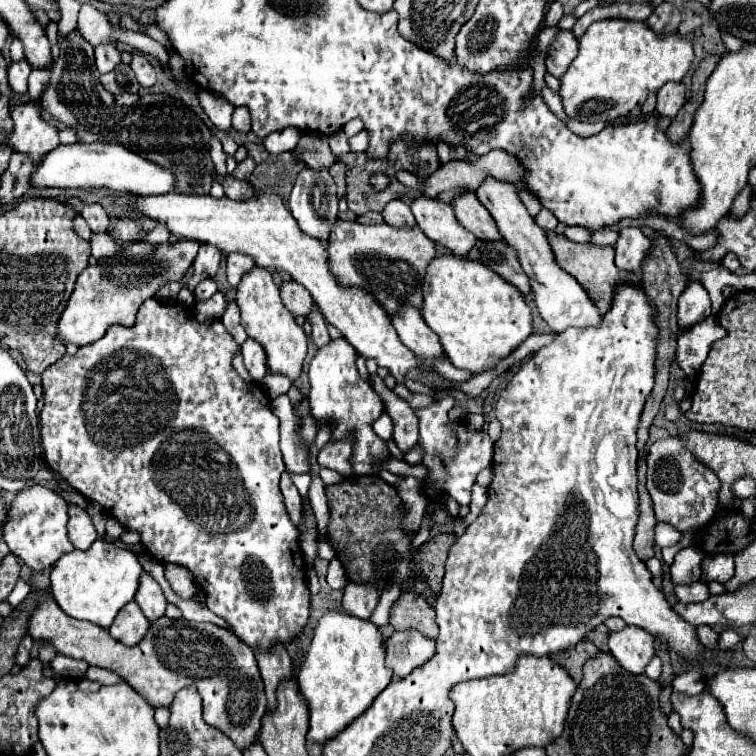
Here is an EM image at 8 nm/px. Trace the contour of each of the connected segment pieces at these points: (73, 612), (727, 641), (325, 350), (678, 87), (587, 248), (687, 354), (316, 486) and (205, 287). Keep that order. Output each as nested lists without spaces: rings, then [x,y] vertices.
[[[96,539],[96,543],[92,543],[88,551],[74,549],[56,561],[50,575],[50,587],[56,603],[66,615],[108,629],[118,611],[134,599],[142,573],[144,569],[130,549],[118,547],[116,543],[110,543],[106,539]]]
[[[724,629],[720,635],[720,647],[722,649],[732,649],[734,645],[738,645],[738,641],[740,641],[740,637],[732,629]]]
[[[332,339],[328,345],[320,347],[310,361],[308,377],[310,377],[310,411],[314,417],[330,419],[330,425],[334,429],[334,439],[344,435],[354,435],[354,475],[368,475],[372,471],[372,461],[386,457],[388,449],[386,443],[372,431],[370,423],[378,419],[384,413],[384,403],[378,397],[378,393],[372,389],[372,385],[360,377],[356,369],[356,357],[358,351],[346,341],[346,339]]]
[[[664,83],[664,87],[660,87],[660,91],[658,91],[656,113],[660,117],[674,119],[684,103],[686,103],[686,87],[684,87],[684,83]]]
[[[552,231],[546,233],[548,235],[548,241],[550,245],[554,247],[554,255],[556,255],[556,261],[560,263],[560,267],[564,271],[568,271],[572,277],[576,277],[576,281],[586,289],[586,293],[590,295],[590,299],[596,303],[600,315],[606,315],[610,305],[612,305],[612,297],[616,293],[616,287],[620,283],[640,283],[640,277],[636,277],[634,273],[628,273],[628,271],[622,271],[614,265],[614,255],[612,255],[612,247],[594,247],[590,243],[584,243],[584,245],[578,245],[578,243],[572,243],[568,241],[564,235],[556,235]]]
[[[710,315],[708,319],[696,323],[696,327],[690,327],[686,333],[682,333],[676,347],[676,363],[686,377],[698,375],[712,343],[720,337],[724,337],[724,329],[718,325],[714,315]]]
[[[312,473],[312,483],[310,483],[310,491],[308,491],[308,499],[316,517],[316,525],[320,531],[320,537],[326,537],[326,527],[328,527],[328,519],[330,519],[330,511],[328,511],[328,503],[326,503],[326,495],[324,495],[324,483],[320,479],[320,475]]]
[[[206,279],[206,281],[202,281],[202,283],[196,287],[196,299],[198,299],[198,301],[206,301],[206,299],[210,299],[216,291],[218,291],[216,283],[214,283],[212,279]]]

